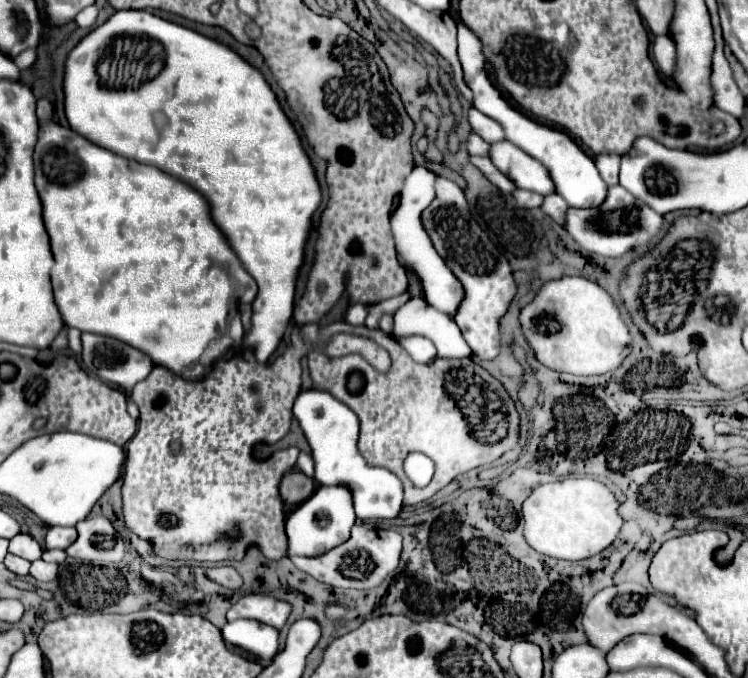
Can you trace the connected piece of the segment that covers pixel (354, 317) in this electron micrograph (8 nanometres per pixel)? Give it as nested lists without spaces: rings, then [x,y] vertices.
[[[350,305],[346,311],[346,321],[352,325],[364,325],[366,319],[366,305]]]

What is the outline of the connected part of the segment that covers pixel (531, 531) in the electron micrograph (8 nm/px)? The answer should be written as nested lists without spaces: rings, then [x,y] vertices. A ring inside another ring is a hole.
[[[554,481],[536,487],[522,505],[526,543],[548,557],[578,561],[606,549],[622,527],[618,501],[600,481]]]

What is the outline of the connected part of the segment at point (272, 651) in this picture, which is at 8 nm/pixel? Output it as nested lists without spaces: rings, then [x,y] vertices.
[[[238,619],[222,627],[226,643],[236,645],[260,659],[272,659],[278,651],[278,631],[250,619]]]

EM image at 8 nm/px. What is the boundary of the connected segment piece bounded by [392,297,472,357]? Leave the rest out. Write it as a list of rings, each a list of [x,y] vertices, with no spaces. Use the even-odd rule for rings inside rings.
[[[422,297],[418,299],[410,299],[406,305],[402,305],[396,313],[394,313],[394,331],[392,337],[402,337],[402,335],[424,335],[428,339],[432,339],[432,343],[438,349],[438,357],[470,357],[472,349],[466,345],[458,325],[454,323],[452,317],[430,309],[430,305],[426,305],[426,301],[422,301]]]

